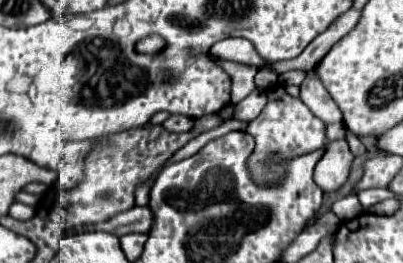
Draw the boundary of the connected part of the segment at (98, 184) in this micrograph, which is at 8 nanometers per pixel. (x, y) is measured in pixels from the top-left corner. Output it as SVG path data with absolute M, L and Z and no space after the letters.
M212 113L204 115L200 119L194 119L194 127L186 133L168 133L162 125L146 125L136 127L130 131L114 133L114 147L102 147L98 151L90 151L86 155L86 179L82 187L76 187L74 191L68 191L68 223L70 225L94 225L108 221L120 211L126 211L134 207L134 185L146 177L150 177L172 153L176 153L180 147L184 147L188 141L192 141L196 135L206 133L218 125L222 125L222 117Z

